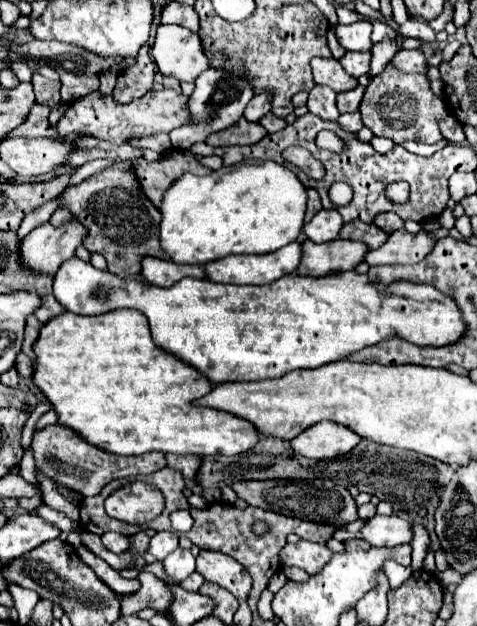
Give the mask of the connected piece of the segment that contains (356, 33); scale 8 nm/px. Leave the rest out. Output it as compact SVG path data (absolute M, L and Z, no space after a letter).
M366 20L354 22L354 24L350 24L350 26L338 24L334 30L336 30L338 42L340 42L346 50L368 52L368 50L372 50L372 46L374 46L374 42L372 42L372 38L370 38L370 34L372 34L372 24L366 22Z

